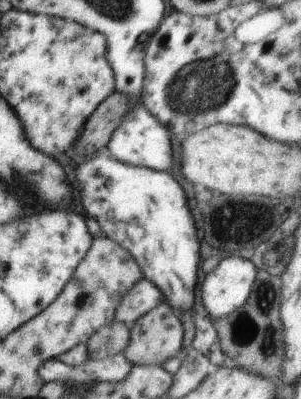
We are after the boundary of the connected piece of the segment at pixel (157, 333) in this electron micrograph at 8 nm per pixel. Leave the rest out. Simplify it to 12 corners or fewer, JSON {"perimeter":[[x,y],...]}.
{"perimeter":[[159,302],[130,326],[124,351],[132,365],[177,356],[184,331],[178,314]]}

